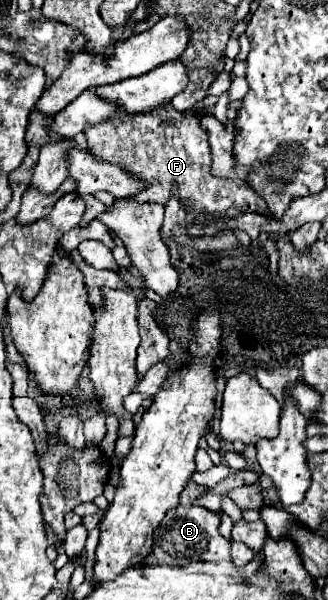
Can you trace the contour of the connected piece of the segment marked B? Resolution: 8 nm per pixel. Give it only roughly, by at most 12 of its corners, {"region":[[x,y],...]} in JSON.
{"region":[[190,481],[180,507],[154,531],[158,563],[230,561],[222,513],[196,505],[208,487]]}

